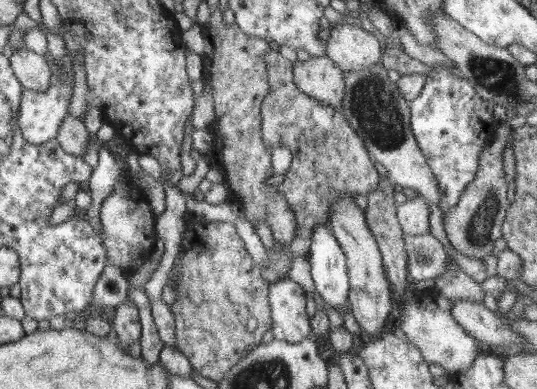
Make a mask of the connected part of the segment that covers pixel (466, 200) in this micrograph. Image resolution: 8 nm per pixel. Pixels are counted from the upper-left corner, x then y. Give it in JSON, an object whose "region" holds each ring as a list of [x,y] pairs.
{"region":[[[499,126],[492,134],[492,140],[480,157],[478,174],[462,191],[459,201],[444,213],[444,230],[453,249],[461,255],[483,259],[494,251],[494,243],[502,237],[502,223],[506,218],[511,198],[511,186],[505,182],[503,172],[503,150],[509,136],[509,126]]]}

